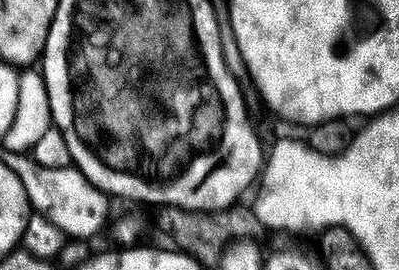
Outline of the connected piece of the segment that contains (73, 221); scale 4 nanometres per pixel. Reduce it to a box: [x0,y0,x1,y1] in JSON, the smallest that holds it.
[23,161,110,239]

